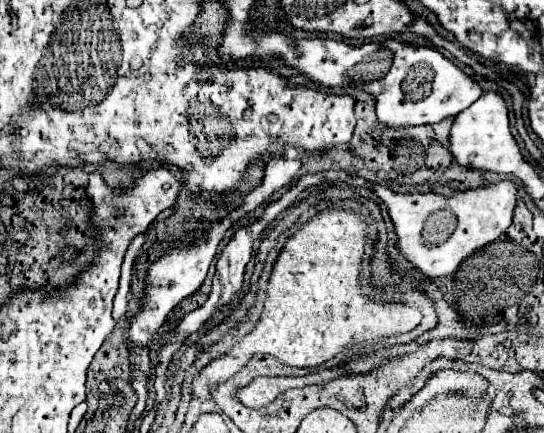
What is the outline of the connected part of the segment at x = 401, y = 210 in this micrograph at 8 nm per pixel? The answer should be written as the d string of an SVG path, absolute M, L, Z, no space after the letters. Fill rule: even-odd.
M509 180L465 190L451 198L437 194L395 194L383 186L373 186L373 192L385 202L387 214L395 226L395 248L427 280L451 276L469 254L503 234L511 224L517 202L517 184Z

